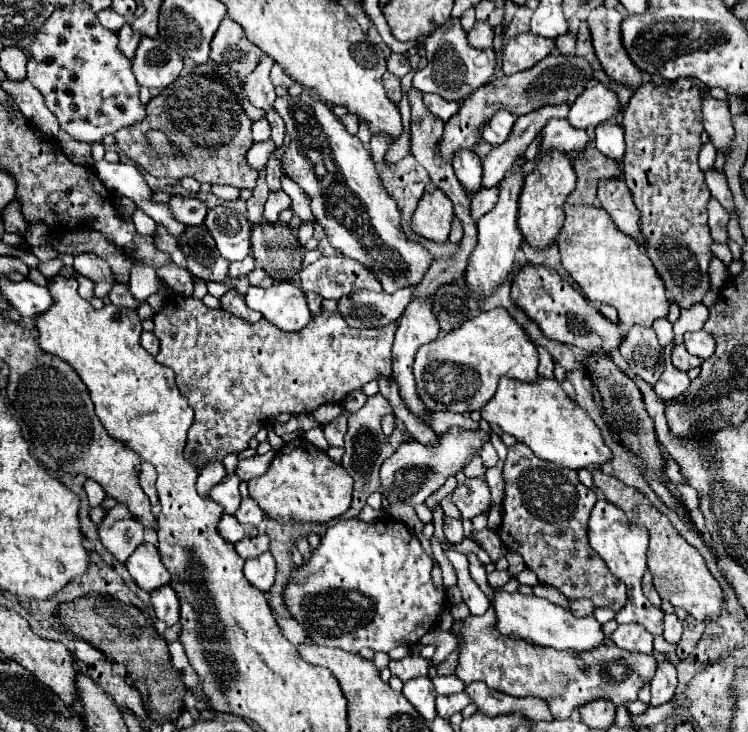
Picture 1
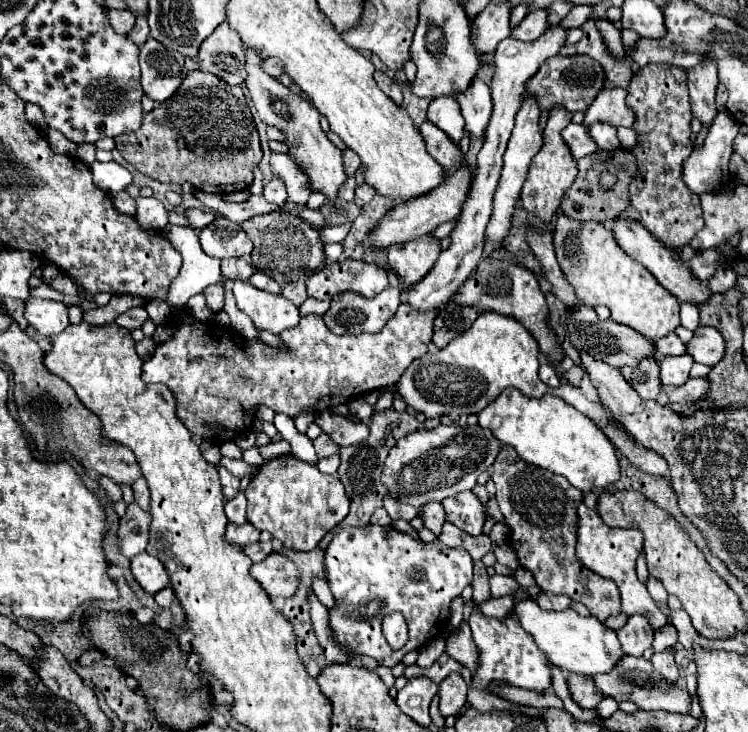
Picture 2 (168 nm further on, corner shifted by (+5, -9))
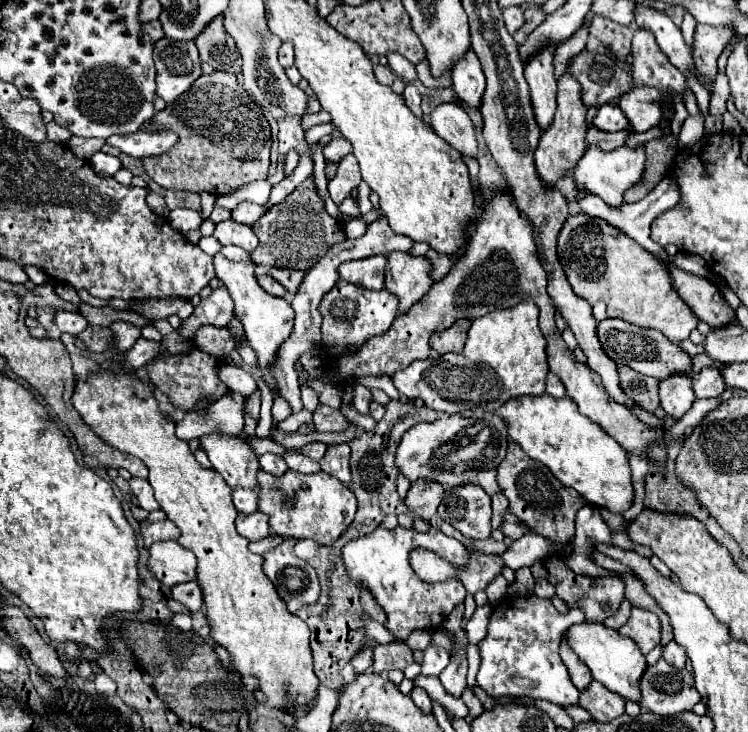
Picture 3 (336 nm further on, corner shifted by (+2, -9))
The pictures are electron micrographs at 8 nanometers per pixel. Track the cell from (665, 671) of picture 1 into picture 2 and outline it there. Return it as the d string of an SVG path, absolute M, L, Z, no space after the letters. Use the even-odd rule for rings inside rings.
M670 650L654 654L652 656L652 666L654 666L654 670L660 670L660 674L664 676L666 682L670 682L670 684L678 682L678 668L674 664L674 656L670 654Z

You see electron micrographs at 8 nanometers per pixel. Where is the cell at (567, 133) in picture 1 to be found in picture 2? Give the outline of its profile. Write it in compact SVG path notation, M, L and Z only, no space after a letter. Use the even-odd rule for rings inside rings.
M568 124L562 130L562 138L564 138L566 146L570 148L574 160L578 160L582 156L588 156L588 154L592 154L592 152L598 150L596 144L594 144L594 140L590 138L588 130L584 126L580 126L580 124Z

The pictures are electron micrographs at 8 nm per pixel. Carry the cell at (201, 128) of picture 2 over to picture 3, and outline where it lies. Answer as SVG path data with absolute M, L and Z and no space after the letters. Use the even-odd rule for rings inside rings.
M213 72L203 74L175 104L157 112L151 122L143 126L145 130L173 130L179 134L179 144L165 156L155 156L143 160L143 168L149 178L163 186L165 190L187 190L187 192L209 192L209 194L229 194L249 182L265 180L269 170L269 150L271 150L271 128L263 110L253 102L253 98L243 90L233 74Z

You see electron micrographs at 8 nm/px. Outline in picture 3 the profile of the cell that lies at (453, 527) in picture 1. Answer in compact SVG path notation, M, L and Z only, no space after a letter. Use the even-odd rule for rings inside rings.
M419 478L411 484L407 498L405 498L405 504L407 504L407 508L411 508L411 512L419 514L425 520L431 520L433 514L437 512L437 506L439 506L443 492L445 490L439 482Z

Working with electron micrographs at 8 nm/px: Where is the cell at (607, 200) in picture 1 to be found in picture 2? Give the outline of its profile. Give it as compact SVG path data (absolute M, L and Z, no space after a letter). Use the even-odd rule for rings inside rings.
M616 216L614 220L614 226L612 226L612 232L614 232L614 238L618 242L618 246L630 256L634 258L636 262L640 262L642 266L646 266L654 278L668 290L672 292L680 302L692 302L692 304L704 304L704 300L708 300L708 296L712 294L708 286L700 284L700 280L696 280L690 272L690 268L682 262L682 260L676 260L672 256L672 252L668 252L668 248L664 248L660 242L654 240L654 236L638 222L638 220L632 220L632 218L626 218L626 216Z

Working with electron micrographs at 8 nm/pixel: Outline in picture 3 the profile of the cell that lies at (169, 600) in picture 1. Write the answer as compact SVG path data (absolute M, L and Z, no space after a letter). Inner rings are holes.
M185 582L185 584L173 586L173 598L185 604L191 612L197 612L203 606L203 594L197 582Z

